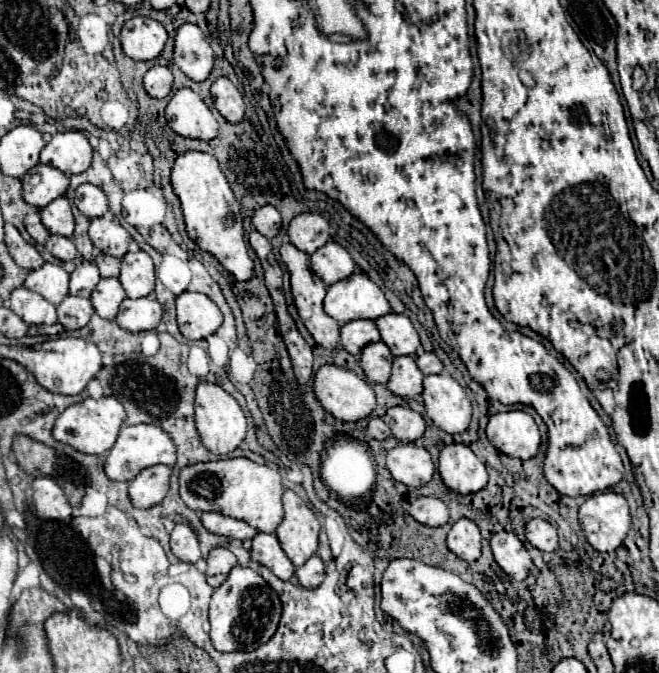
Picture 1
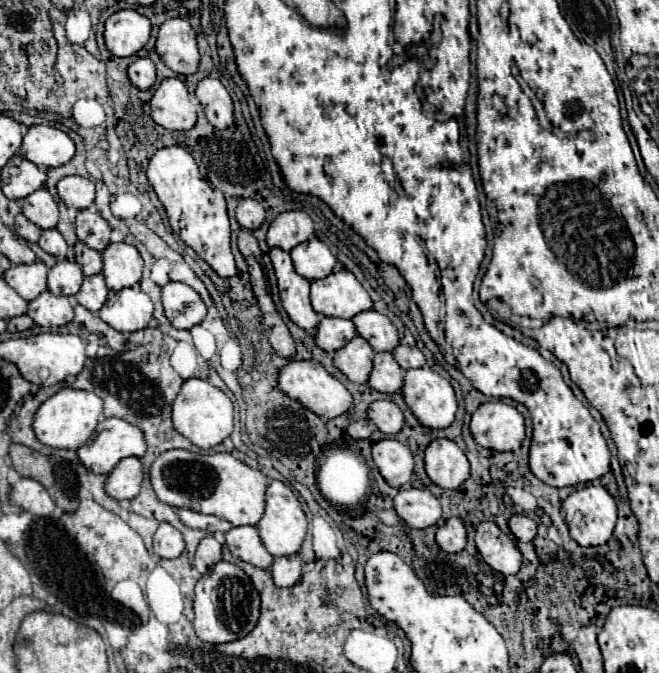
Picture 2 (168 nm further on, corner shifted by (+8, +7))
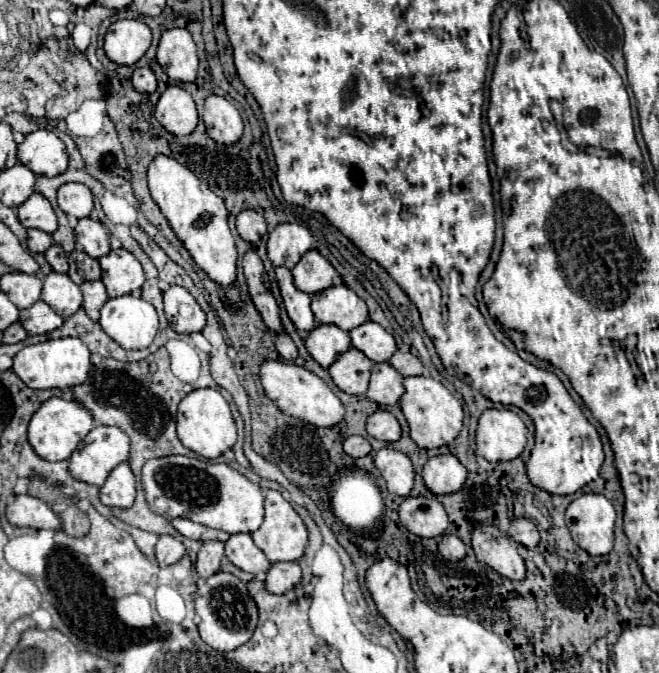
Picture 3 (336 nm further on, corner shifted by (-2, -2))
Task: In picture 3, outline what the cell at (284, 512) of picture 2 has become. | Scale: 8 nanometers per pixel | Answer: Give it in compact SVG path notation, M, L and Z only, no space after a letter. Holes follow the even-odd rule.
M266 491L266 495L264 495L264 523L252 533L252 541L268 557L270 563L298 561L304 555L304 549L308 545L308 531L300 519L300 515L292 509L292 505L278 491Z

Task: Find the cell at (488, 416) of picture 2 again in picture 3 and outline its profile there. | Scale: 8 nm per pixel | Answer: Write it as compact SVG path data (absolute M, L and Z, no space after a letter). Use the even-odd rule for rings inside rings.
M486 409L476 429L476 453L488 461L516 459L526 447L526 425L508 409Z

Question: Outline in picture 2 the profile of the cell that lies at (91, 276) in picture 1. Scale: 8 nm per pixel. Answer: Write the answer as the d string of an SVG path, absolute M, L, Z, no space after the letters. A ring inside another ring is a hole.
M60 260L52 270L50 270L50 278L48 278L48 290L54 294L76 294L82 286L84 274L82 274L82 266L78 266L76 262L70 260Z

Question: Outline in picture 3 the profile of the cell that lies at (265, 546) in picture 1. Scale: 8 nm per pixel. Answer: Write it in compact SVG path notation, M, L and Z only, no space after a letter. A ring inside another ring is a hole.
M248 533L230 535L230 539L224 543L224 547L226 547L224 553L230 559L230 563L234 563L242 571L262 577L270 567L266 555L252 543L252 537Z

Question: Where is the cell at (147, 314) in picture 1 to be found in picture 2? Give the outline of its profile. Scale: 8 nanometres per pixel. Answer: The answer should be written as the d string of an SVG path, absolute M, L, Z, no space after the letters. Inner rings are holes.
M140 288L112 290L98 316L118 332L136 332L152 320L152 300Z

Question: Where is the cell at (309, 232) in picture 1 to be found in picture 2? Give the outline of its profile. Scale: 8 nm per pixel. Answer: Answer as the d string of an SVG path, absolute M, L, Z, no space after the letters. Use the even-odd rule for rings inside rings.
M282 212L270 224L266 242L268 246L282 246L282 250L292 250L294 246L306 242L314 232L314 224L306 212Z

